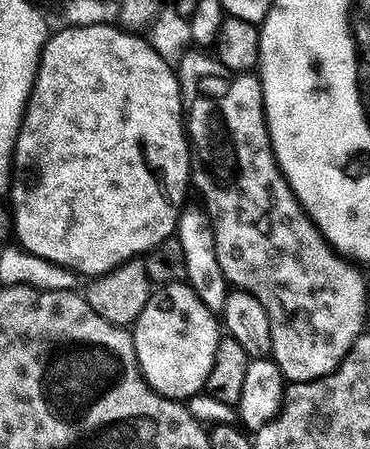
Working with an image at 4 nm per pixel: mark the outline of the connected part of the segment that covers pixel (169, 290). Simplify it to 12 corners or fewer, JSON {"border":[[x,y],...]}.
{"border":[[187,282],[157,286],[130,330],[162,397],[207,388],[222,323]]}

